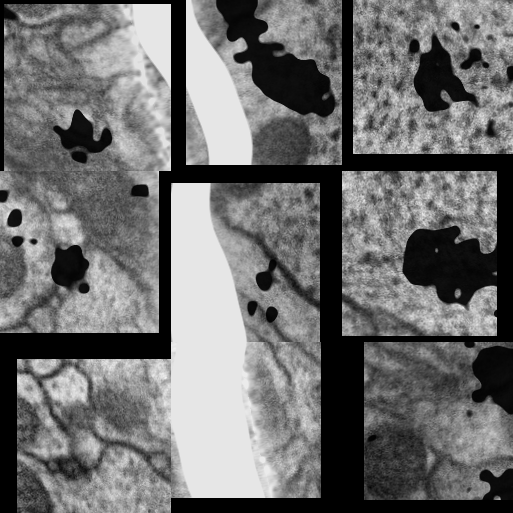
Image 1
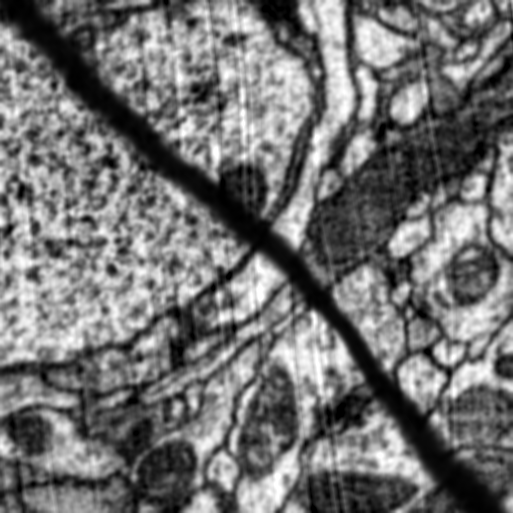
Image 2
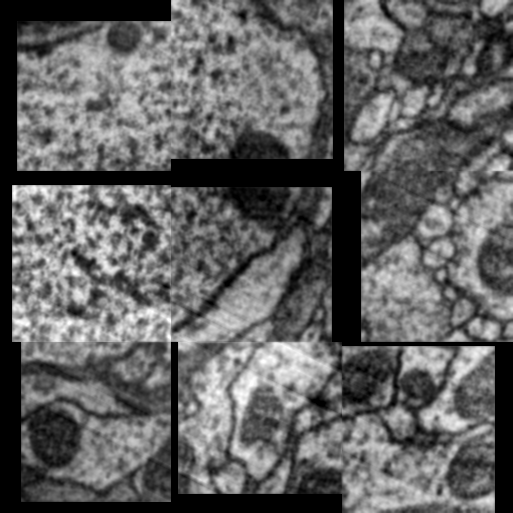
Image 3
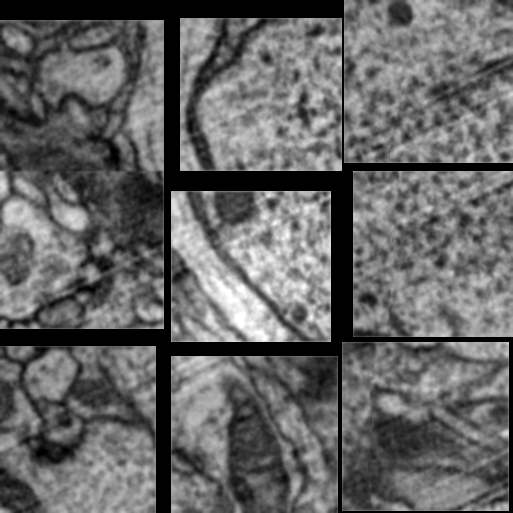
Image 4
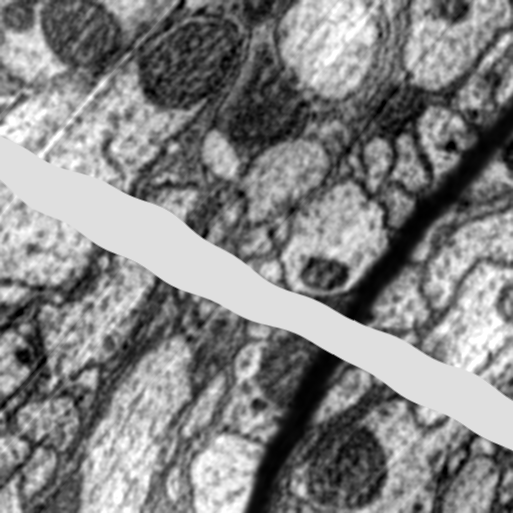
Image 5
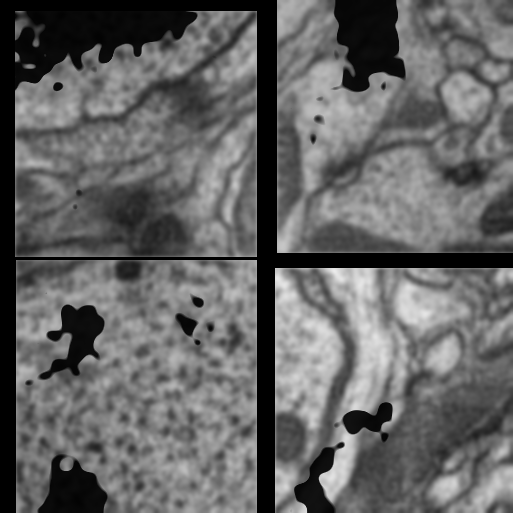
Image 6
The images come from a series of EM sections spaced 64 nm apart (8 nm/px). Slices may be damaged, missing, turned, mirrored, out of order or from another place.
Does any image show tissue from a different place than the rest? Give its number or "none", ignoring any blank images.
5

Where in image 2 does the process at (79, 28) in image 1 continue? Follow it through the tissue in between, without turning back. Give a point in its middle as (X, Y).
(400, 17)

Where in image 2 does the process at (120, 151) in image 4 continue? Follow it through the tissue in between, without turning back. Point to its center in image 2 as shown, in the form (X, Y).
(366, 79)

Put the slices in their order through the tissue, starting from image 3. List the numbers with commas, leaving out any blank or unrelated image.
3, 1, 2, 6, 4

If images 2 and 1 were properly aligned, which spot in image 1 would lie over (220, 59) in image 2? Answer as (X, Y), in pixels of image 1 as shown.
(324, 17)

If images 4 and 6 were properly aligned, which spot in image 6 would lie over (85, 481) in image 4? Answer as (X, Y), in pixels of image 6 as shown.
(431, 204)

